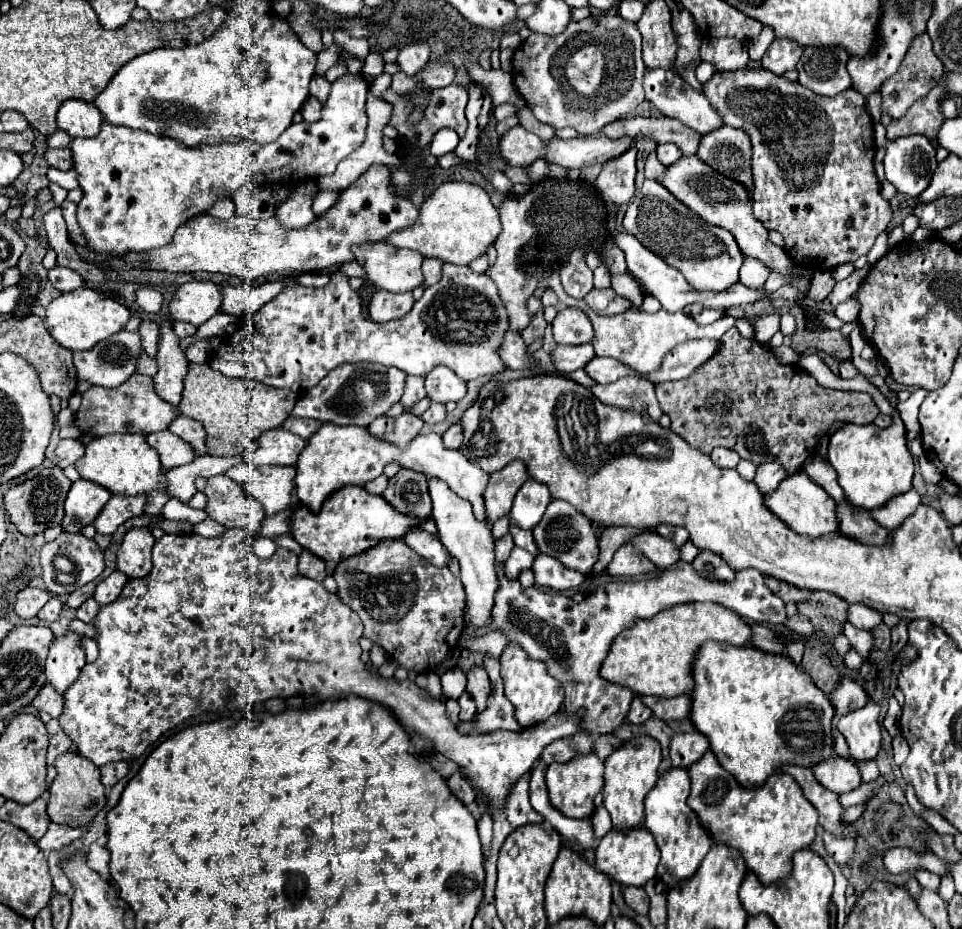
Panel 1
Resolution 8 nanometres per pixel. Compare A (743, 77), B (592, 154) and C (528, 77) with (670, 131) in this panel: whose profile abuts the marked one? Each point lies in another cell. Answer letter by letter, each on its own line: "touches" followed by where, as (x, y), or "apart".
A: apart
B: touches (619, 137)
C: touches (616, 120)

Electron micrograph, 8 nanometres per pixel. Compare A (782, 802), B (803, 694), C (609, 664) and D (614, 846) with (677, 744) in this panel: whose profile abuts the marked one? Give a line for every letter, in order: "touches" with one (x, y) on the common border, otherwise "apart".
A: touches (698, 760)
B: touches (706, 735)
C: apart
D: apart

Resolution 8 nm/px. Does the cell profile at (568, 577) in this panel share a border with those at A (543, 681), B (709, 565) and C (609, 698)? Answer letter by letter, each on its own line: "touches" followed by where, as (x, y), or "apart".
A: apart
B: apart
C: touches (550, 590)

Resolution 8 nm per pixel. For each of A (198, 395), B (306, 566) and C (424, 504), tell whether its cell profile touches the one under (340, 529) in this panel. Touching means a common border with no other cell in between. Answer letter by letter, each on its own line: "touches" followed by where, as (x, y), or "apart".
A: apart
B: touches (317, 556)
C: touches (397, 510)

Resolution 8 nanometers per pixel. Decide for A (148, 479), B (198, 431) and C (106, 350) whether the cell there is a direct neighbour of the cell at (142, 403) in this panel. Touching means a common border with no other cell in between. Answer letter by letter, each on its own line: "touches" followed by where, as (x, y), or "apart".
A: touches (122, 432)
B: touches (171, 421)
C: touches (116, 386)

